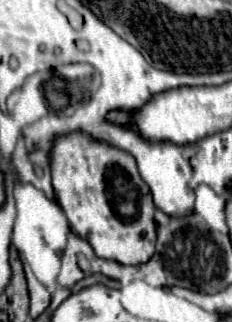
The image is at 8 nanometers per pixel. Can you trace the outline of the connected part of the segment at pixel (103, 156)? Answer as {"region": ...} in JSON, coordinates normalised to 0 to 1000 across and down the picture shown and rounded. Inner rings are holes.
{"region":[[[353,413],[276,419],[233,438],[224,463],[224,575],[241,624],[259,630],[276,668],[293,674],[310,711],[336,736],[371,742],[405,786],[440,804],[483,804],[517,823],[638,817],[672,780],[672,686],[664,686],[664,630],[638,575],[603,556],[586,500],[560,475],[474,457],[466,444],[405,438]]]}

